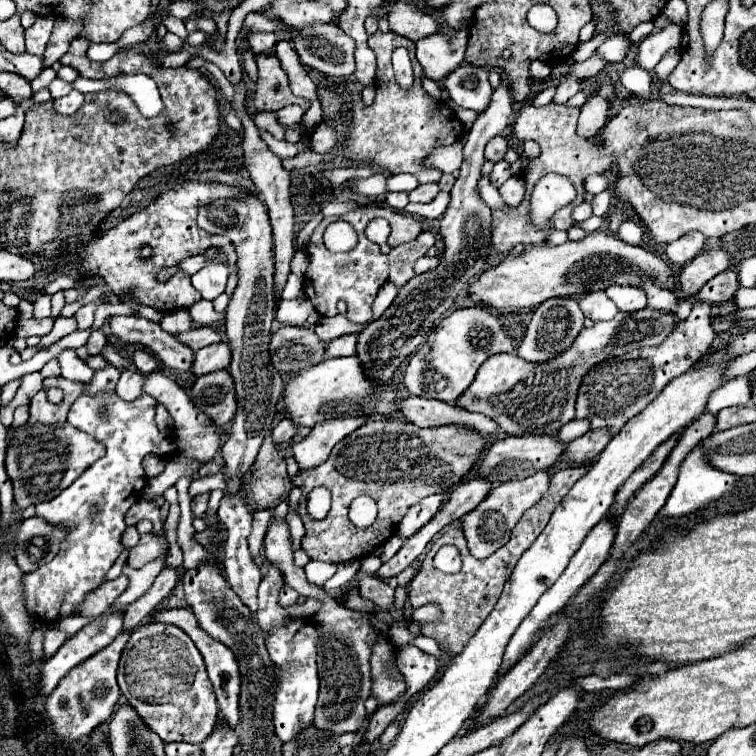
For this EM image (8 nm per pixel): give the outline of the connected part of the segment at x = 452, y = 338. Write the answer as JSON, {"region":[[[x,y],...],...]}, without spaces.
{"region":[[[485,306],[461,308],[441,320],[431,334],[427,334],[427,342],[419,352],[409,356],[403,384],[411,396],[455,402],[471,386],[471,380],[475,380],[475,374],[487,356],[499,352],[515,352],[515,346],[511,338],[505,336],[499,320]]]}

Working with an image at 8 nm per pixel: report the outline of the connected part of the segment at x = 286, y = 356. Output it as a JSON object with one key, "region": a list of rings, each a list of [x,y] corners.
{"region":[[[281,326],[271,338],[269,352],[281,374],[297,374],[325,360],[325,342],[311,328]]]}

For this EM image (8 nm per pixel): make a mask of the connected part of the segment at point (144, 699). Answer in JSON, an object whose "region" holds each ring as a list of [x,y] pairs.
{"region":[[[171,624],[135,628],[121,654],[117,682],[127,704],[163,742],[201,744],[215,728],[219,708],[203,656],[181,628]]]}

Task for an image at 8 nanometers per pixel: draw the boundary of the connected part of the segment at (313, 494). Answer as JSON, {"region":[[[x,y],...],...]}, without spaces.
{"region":[[[324,487],[313,489],[307,496],[307,512],[315,520],[324,519],[331,508],[331,493]]]}

